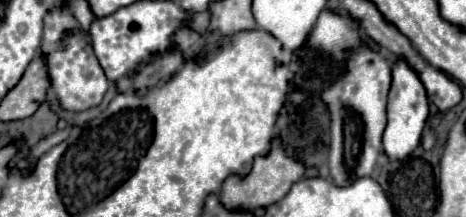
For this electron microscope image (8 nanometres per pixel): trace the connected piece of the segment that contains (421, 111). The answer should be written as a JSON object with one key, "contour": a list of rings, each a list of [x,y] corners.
{"contour":[[[398,59],[392,69],[392,89],[388,95],[388,123],[382,135],[384,153],[390,161],[402,161],[418,147],[422,131],[426,127],[426,119],[428,119],[428,99],[424,85],[418,79],[418,75],[406,65],[406,61]]]}

